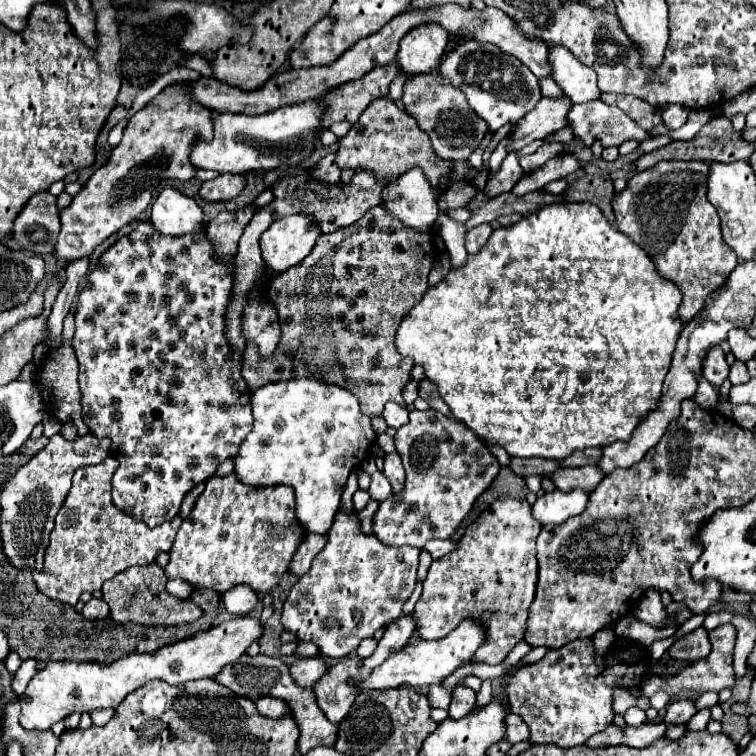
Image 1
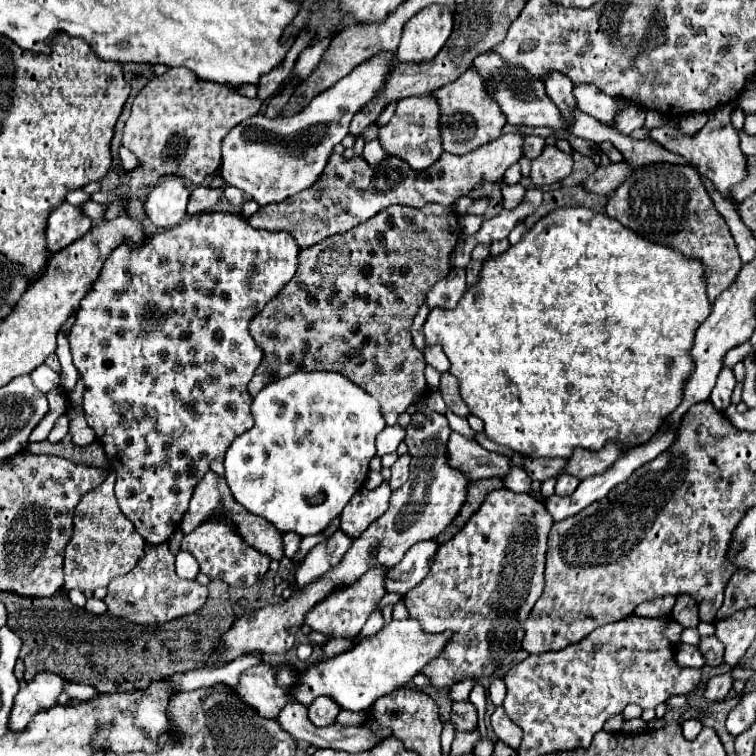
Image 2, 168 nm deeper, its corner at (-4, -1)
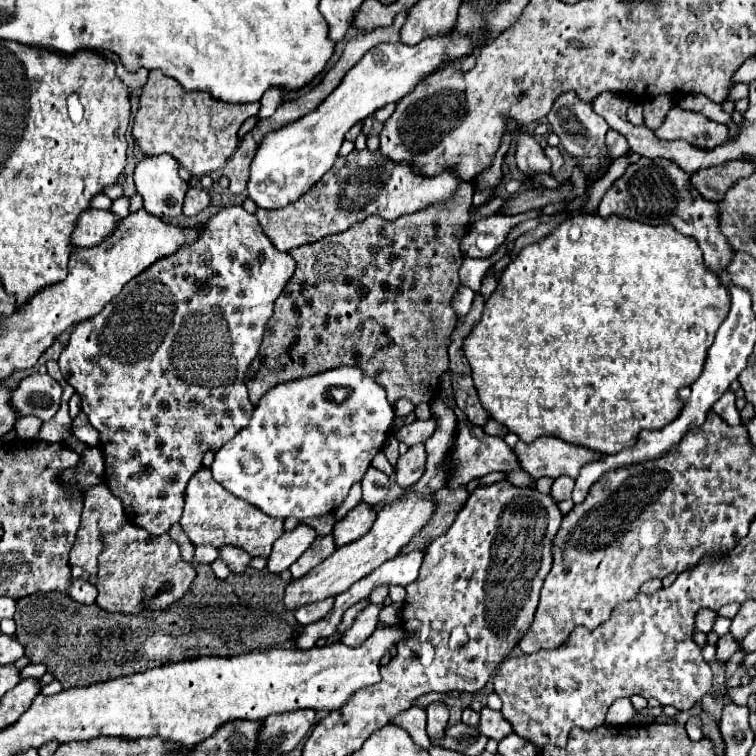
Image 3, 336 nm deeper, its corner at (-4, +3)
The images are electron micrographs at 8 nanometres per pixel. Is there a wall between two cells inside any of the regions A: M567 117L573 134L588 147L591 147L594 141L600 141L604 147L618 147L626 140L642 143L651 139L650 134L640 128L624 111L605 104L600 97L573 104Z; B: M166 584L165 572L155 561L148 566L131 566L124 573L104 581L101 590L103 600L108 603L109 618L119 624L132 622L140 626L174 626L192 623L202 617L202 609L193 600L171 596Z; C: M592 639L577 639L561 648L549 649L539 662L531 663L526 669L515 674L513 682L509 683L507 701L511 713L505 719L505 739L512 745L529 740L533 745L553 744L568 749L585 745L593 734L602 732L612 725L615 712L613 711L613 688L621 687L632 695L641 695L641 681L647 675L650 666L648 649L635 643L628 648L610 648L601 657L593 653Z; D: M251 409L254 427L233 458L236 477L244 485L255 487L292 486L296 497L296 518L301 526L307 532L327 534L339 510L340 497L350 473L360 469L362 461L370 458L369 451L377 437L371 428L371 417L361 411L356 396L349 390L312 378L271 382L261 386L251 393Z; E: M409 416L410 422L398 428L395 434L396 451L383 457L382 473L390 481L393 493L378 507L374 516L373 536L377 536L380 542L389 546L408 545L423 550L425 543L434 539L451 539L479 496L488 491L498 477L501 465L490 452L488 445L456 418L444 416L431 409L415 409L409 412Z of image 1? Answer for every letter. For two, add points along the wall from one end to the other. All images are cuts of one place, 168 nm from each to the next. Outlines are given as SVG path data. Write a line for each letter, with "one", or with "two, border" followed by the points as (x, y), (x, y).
A: one
B: one
C: two, border (511, 713), (516, 713), (528, 727), (529, 739)
D: one
E: two, border (397, 450), (404, 469), (405, 481), (403, 487), (398, 492), (393, 493)

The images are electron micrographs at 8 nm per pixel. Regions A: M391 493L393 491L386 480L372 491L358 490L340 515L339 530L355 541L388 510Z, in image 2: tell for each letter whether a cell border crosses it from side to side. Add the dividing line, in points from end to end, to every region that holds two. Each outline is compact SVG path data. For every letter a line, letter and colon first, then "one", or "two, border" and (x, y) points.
A: one

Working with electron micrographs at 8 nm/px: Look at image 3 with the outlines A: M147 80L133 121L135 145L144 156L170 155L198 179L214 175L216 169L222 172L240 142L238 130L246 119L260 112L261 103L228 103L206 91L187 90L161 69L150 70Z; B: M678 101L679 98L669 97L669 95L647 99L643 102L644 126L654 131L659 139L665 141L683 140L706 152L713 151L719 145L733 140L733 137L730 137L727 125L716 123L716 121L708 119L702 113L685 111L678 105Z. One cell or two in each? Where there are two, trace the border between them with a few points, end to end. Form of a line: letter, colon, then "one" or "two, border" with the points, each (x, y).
A: one
B: two, border (677, 103), (667, 111), (663, 121), (653, 130)

